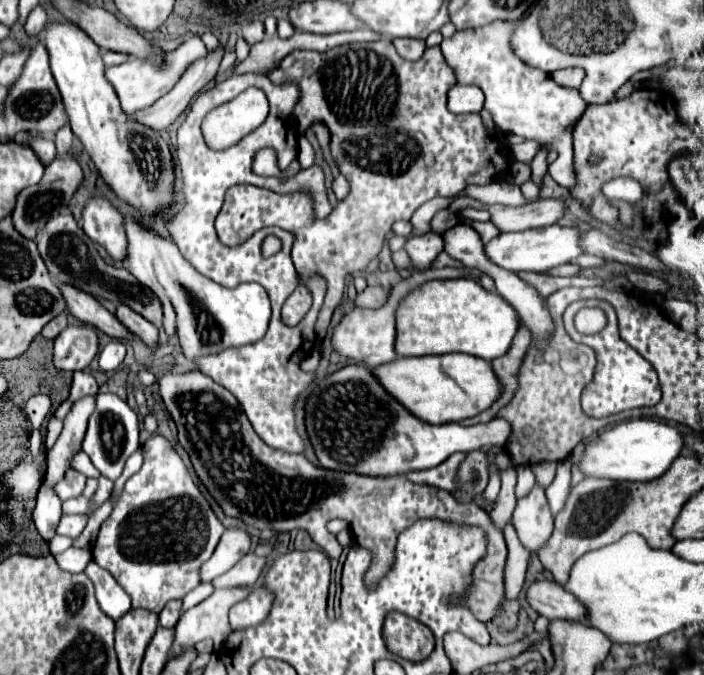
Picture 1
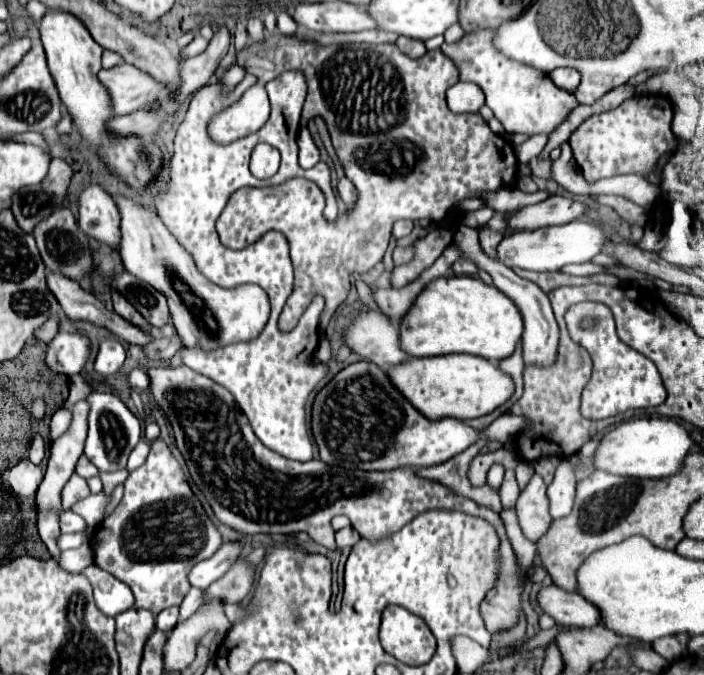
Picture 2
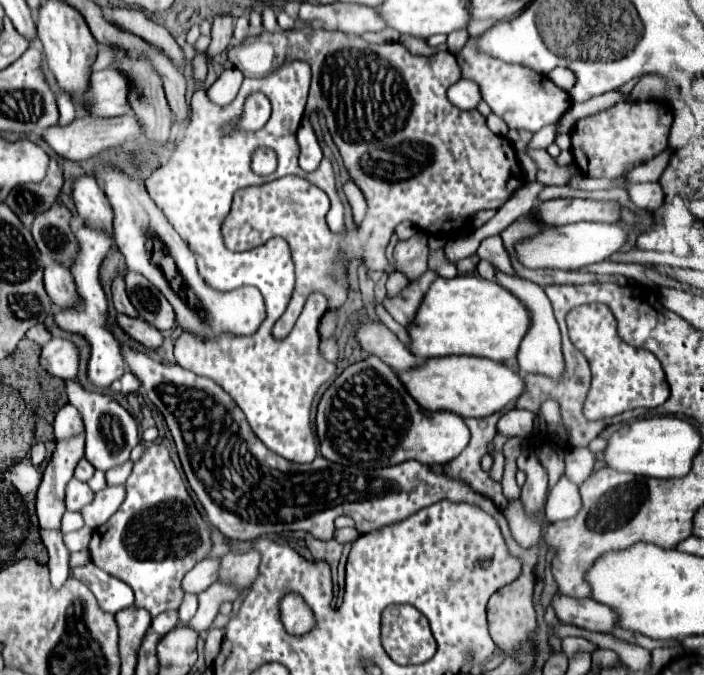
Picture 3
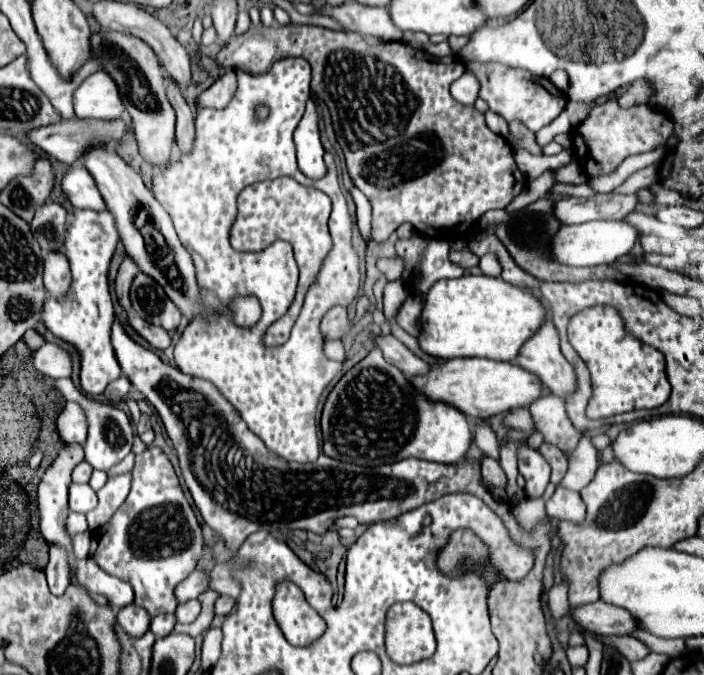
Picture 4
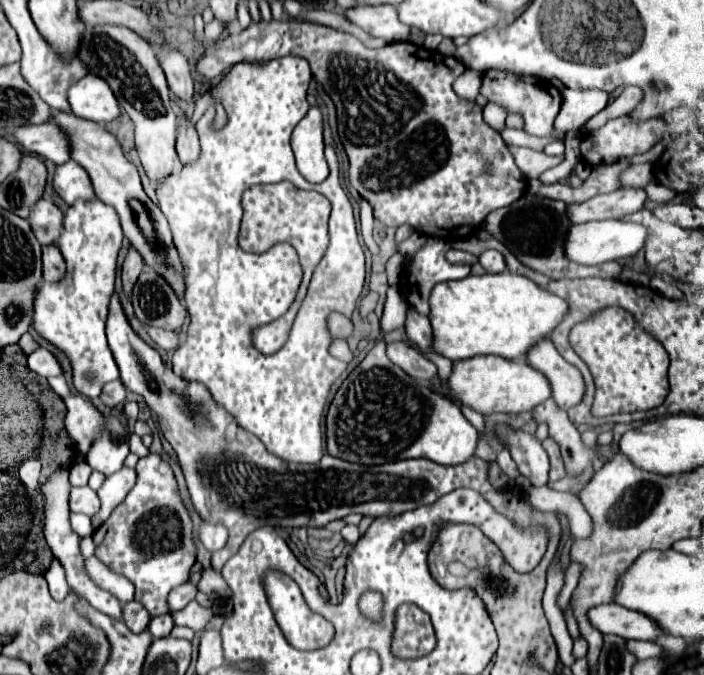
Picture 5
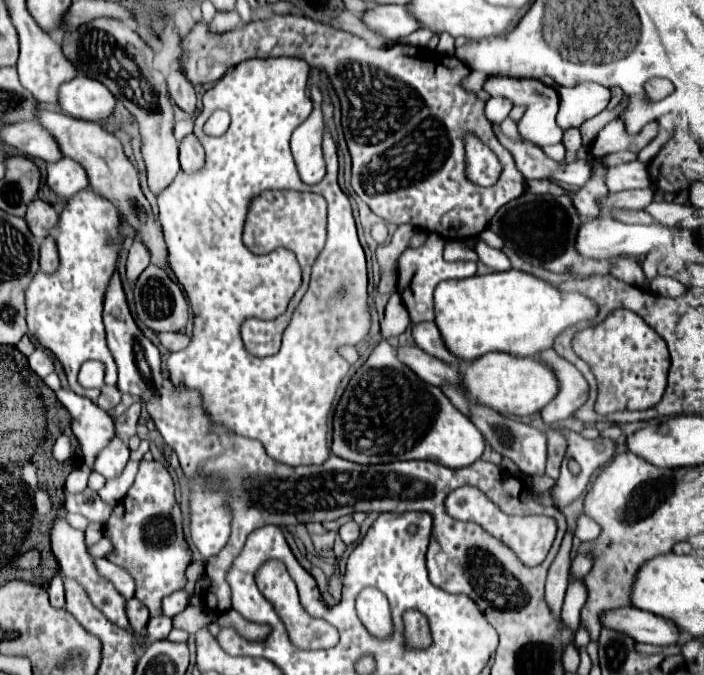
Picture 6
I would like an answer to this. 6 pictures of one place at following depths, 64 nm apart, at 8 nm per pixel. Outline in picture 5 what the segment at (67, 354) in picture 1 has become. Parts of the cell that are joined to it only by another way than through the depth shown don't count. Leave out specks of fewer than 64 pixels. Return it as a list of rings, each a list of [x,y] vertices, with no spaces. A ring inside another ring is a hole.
[[[38,348],[36,352],[32,352],[32,354],[28,356],[28,366],[30,366],[36,374],[40,374],[40,376],[44,376],[44,378],[48,378],[48,376],[60,376],[60,374],[62,374],[60,364],[58,364],[56,358],[52,356],[52,352],[46,350],[46,348]]]

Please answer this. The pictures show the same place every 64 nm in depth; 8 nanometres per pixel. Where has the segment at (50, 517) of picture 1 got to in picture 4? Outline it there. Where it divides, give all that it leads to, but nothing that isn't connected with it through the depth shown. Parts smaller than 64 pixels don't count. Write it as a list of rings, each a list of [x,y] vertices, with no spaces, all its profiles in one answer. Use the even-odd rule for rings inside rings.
[[[50,546],[50,562],[44,568],[44,572],[48,578],[50,592],[54,596],[62,596],[70,586],[70,582],[68,582],[68,558],[60,548]]]

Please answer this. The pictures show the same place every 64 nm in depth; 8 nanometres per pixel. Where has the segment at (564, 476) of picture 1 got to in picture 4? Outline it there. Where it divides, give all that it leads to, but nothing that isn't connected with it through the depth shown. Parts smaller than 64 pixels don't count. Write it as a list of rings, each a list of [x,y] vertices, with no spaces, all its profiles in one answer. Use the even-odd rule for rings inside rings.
[[[558,486],[556,492],[546,500],[546,514],[548,518],[560,518],[560,520],[568,520],[574,524],[582,524],[586,506],[578,492]]]

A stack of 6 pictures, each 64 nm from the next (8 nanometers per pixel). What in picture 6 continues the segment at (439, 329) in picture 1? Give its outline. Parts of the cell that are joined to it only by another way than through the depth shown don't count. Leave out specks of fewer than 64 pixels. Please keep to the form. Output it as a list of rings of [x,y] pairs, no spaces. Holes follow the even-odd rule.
[[[520,270],[492,272],[486,276],[472,276],[462,280],[444,280],[434,290],[434,308],[436,326],[440,328],[444,344],[448,346],[448,350],[452,350],[452,354],[464,358],[466,362],[494,350],[516,356],[538,356],[540,352],[552,348],[554,340],[564,330],[576,326],[578,322],[590,322],[598,314],[596,302],[582,292],[564,292],[558,286]]]

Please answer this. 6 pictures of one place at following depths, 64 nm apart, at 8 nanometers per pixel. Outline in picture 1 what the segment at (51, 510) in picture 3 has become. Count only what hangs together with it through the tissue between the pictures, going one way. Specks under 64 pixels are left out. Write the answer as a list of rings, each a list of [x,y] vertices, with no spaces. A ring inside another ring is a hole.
[[[84,396],[74,402],[72,410],[64,418],[64,430],[48,452],[48,470],[44,478],[46,486],[54,488],[56,482],[64,480],[64,472],[72,466],[72,456],[76,456],[76,452],[82,450],[84,432],[92,412],[94,412],[94,396]]]

